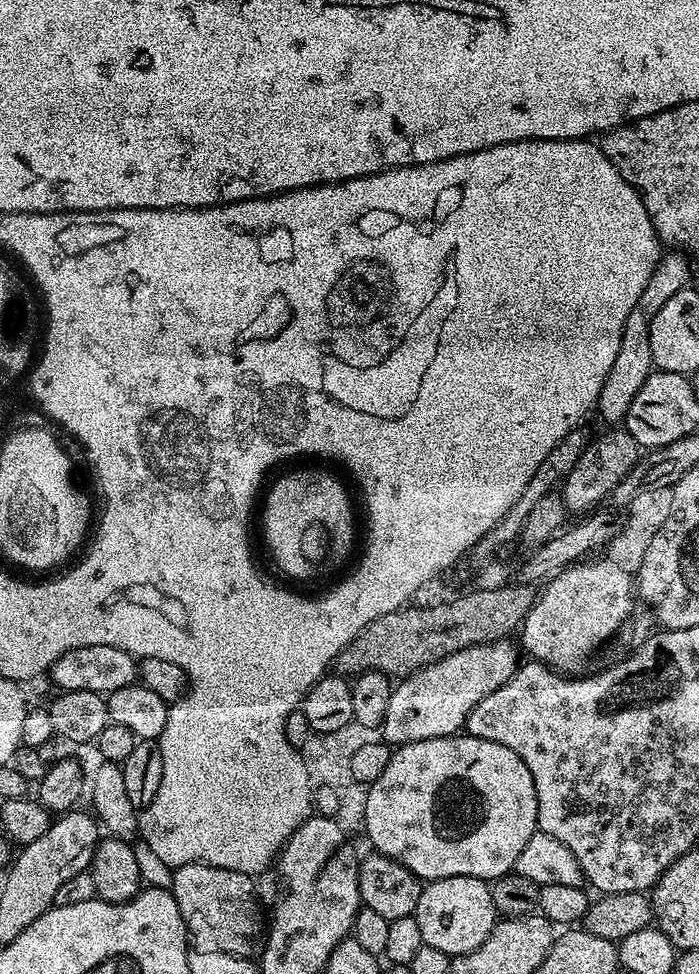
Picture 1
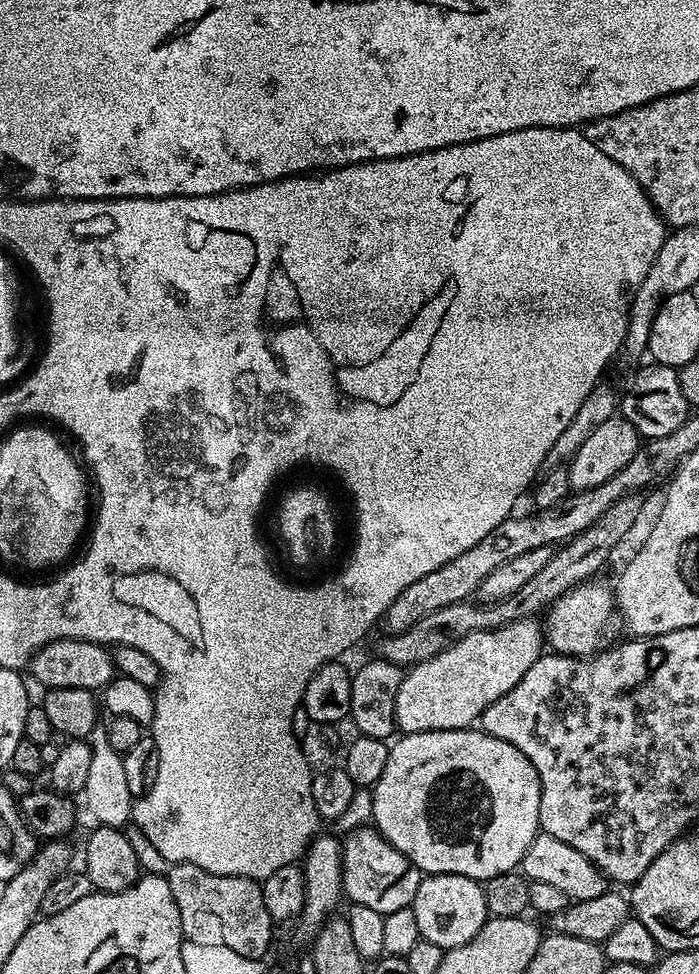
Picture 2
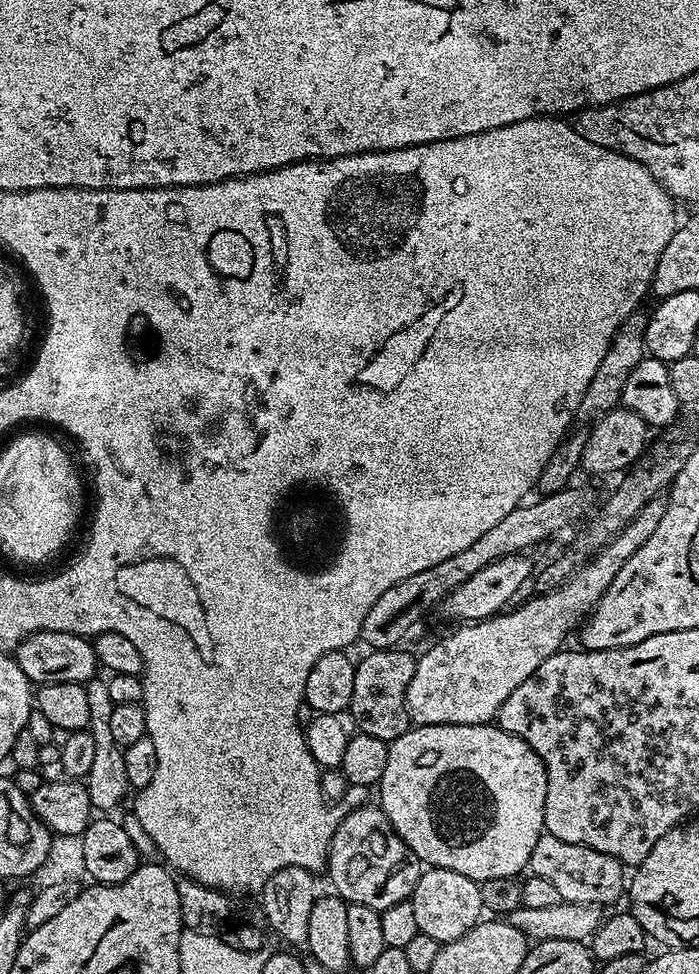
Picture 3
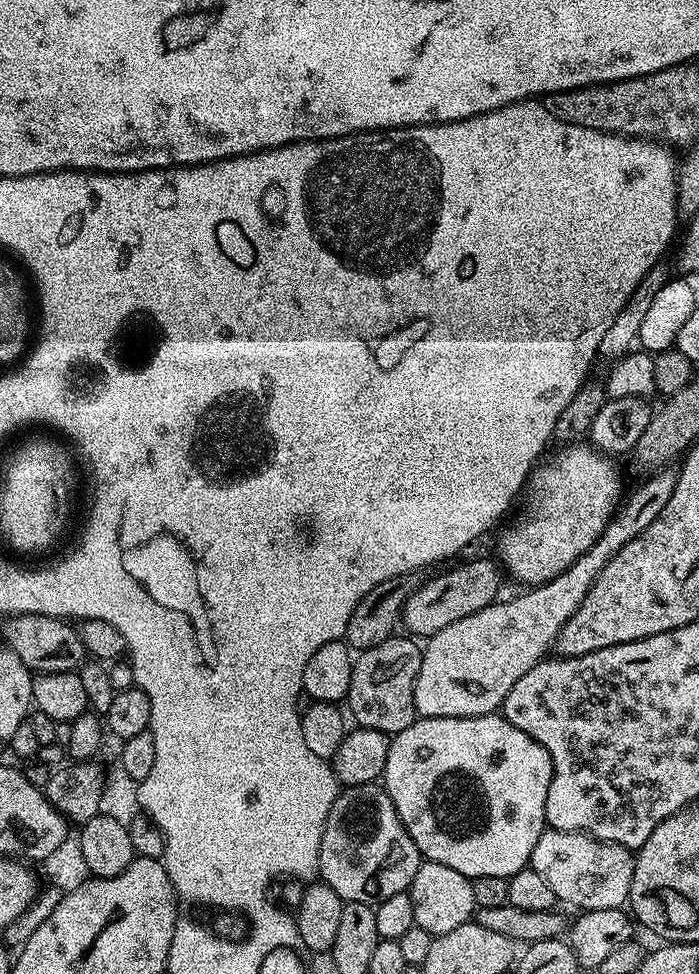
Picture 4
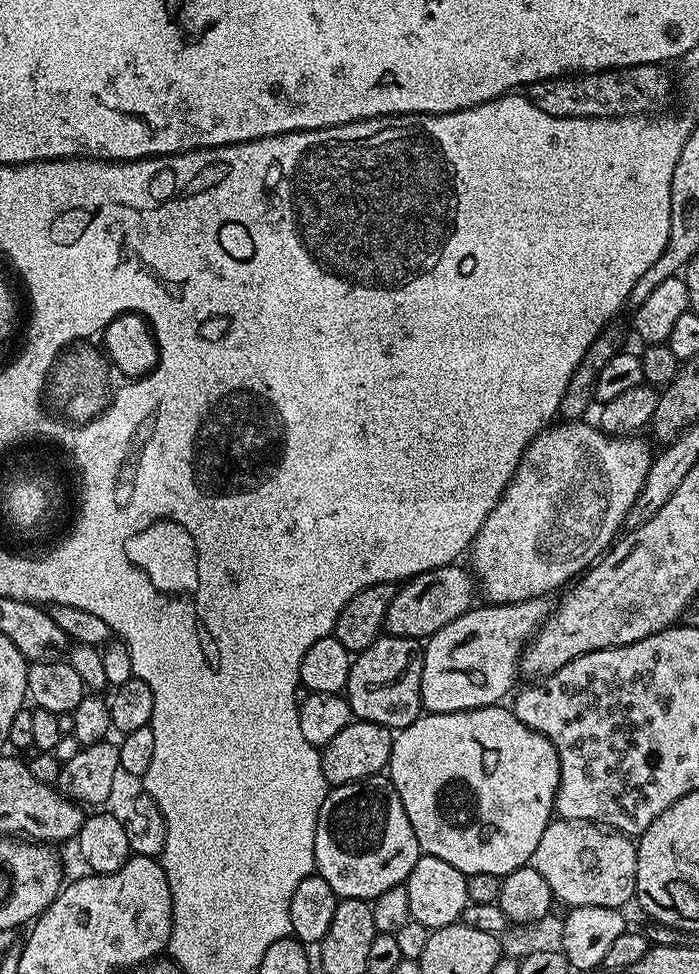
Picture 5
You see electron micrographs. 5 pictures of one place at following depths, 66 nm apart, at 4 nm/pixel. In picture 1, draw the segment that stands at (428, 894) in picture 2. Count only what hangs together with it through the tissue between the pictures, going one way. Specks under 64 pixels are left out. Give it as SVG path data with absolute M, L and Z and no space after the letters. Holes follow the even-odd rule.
M473 876L427 881L421 887L414 915L424 942L453 958L478 950L494 930L498 919L489 881Z

